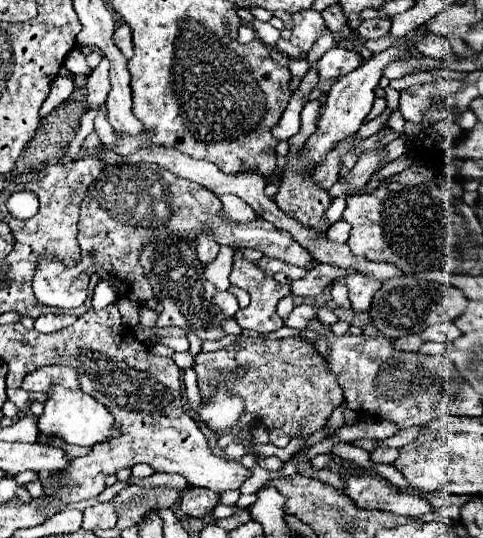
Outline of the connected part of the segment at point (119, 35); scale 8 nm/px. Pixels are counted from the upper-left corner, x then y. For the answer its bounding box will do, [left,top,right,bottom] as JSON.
[114,23,134,59]

